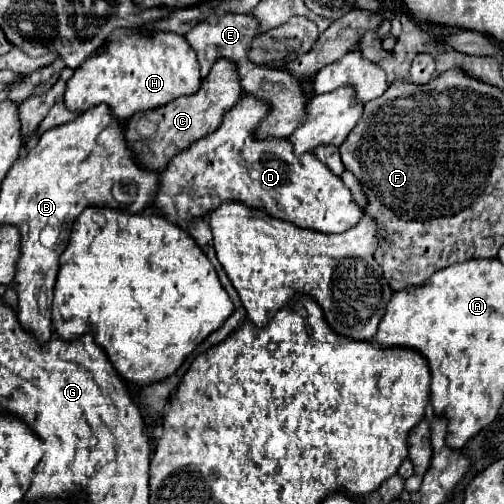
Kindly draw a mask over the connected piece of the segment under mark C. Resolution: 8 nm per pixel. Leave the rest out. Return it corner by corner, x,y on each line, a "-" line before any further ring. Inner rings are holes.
219,57
213,63
209,75
205,79
201,79
201,87
197,93
177,97
157,109
135,113
127,121
127,125
125,125
127,127
127,141
131,145
131,151
135,153
135,159
147,169
163,171
167,167
167,163
179,151
187,149
189,143
215,131
217,125
221,123
223,113
227,109
231,109
239,101
241,95
243,95
243,89
241,89
237,63
227,57

